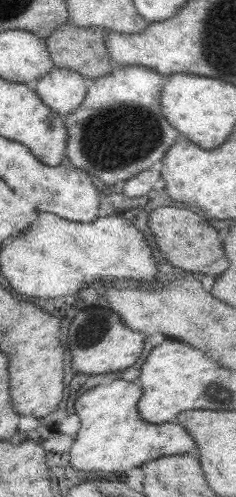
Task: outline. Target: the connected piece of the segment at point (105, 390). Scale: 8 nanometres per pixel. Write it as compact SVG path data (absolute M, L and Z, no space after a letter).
M115 380L107 386L95 386L89 392L81 394L75 402L75 414L78 423L81 422L79 432L75 436L73 448L69 452L69 464L77 470L97 470L107 472L113 476L113 470L125 472L129 468L141 466L147 460L155 460L159 456L171 456L171 454L183 454L191 452L195 448L195 442L191 436L179 426L179 424L147 424L137 414L137 400L141 396L141 387L124 380Z

